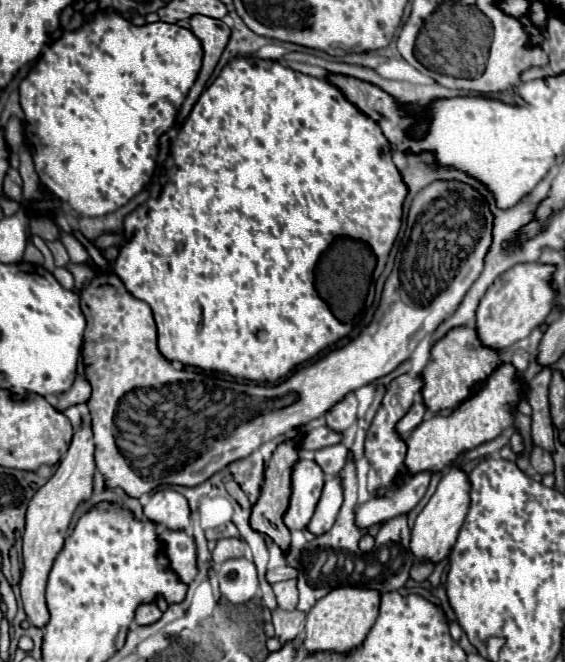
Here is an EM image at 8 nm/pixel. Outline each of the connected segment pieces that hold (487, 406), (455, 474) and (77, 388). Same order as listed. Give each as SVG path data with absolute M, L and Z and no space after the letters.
M501 364L501 368L497 368L497 372L493 372L493 376L489 376L489 380L485 380L485 384L481 384L481 388L477 388L477 392L473 392L473 396L465 400L465 404L461 404L455 412L451 412L449 416L421 422L413 430L411 438L405 440L409 448L405 458L409 474L423 472L423 470L441 472L461 452L471 450L479 444L485 444L497 438L505 428L511 428L519 386L521 382L515 378L515 368L511 364Z
M457 466L449 468L443 474L435 494L431 496L431 500L415 520L415 526L411 530L411 544L409 544L413 556L421 562L433 562L433 564L439 564L441 560L445 560L457 540L457 534L465 520L467 510L469 510L469 478L461 468Z
M77 378L75 384L73 384L67 392L63 392L63 394L59 396L59 406L57 406L57 410L65 410L65 408L71 406L71 404L85 402L85 400L89 400L89 394L91 394L89 382L87 382L85 378Z

